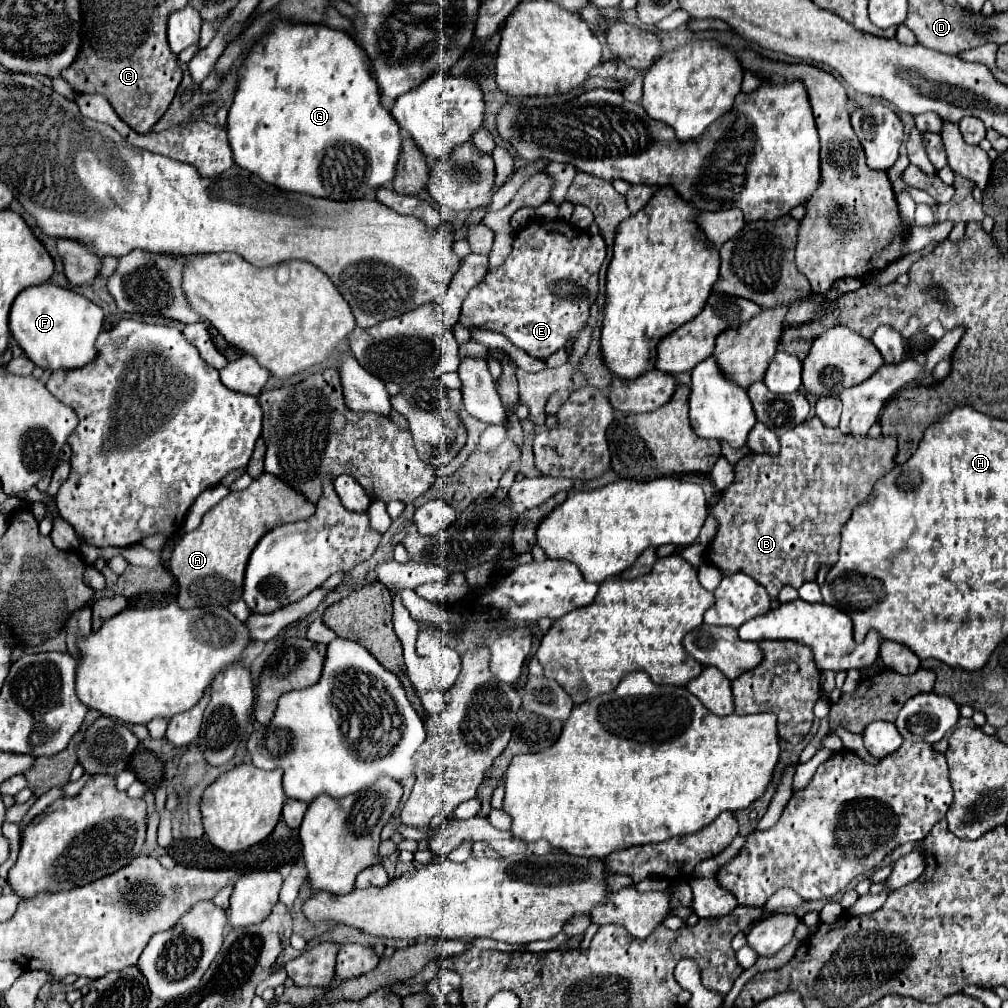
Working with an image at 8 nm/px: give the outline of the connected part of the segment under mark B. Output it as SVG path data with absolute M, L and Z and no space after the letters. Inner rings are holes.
M817 417L783 431L779 443L781 451L777 455L753 453L735 465L735 481L723 491L719 503L711 507L719 529L707 551L707 561L719 567L723 575L737 571L747 573L755 577L771 597L777 597L779 589L785 585L799 589L805 581L815 581L823 563L835 565L843 525L853 509L869 497L875 481L895 467L893 459L897 453L895 437L851 437L839 433L839 429L825 427Z

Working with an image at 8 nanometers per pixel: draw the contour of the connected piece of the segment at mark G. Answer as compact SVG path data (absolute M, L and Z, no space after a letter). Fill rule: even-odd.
M277 21L271 25L271 29L253 45L251 53L243 61L243 65L237 71L237 87L235 97L229 109L227 117L227 133L229 133L229 145L233 149L235 163L255 175L259 175L263 181L295 193L315 195L315 197L327 197L335 201L349 201L349 199L361 199L361 197L375 197L375 189L385 187L393 181L395 165L399 157L401 147L401 133L397 121L391 117L391 113L383 107L377 81L371 81L371 65L367 61L367 55L363 49L353 41L353 37L345 31L331 29L323 23L293 23L293 21Z

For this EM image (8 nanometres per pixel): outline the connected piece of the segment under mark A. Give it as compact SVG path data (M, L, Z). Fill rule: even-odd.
M261 473L243 491L231 491L205 513L199 529L185 533L173 549L169 569L179 585L177 603L187 609L205 605L227 607L241 599L245 565L259 539L275 525L307 519L313 513L315 503L271 473Z

